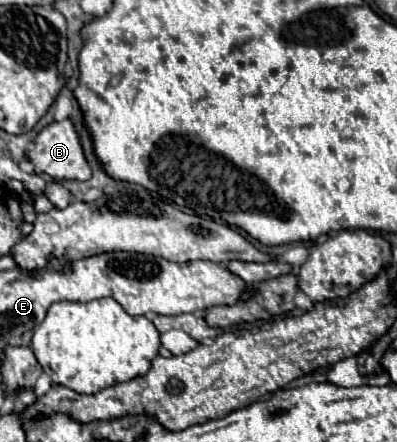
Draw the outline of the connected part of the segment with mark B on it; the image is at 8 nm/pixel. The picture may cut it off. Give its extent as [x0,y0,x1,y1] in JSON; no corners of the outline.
[26,119,92,181]

